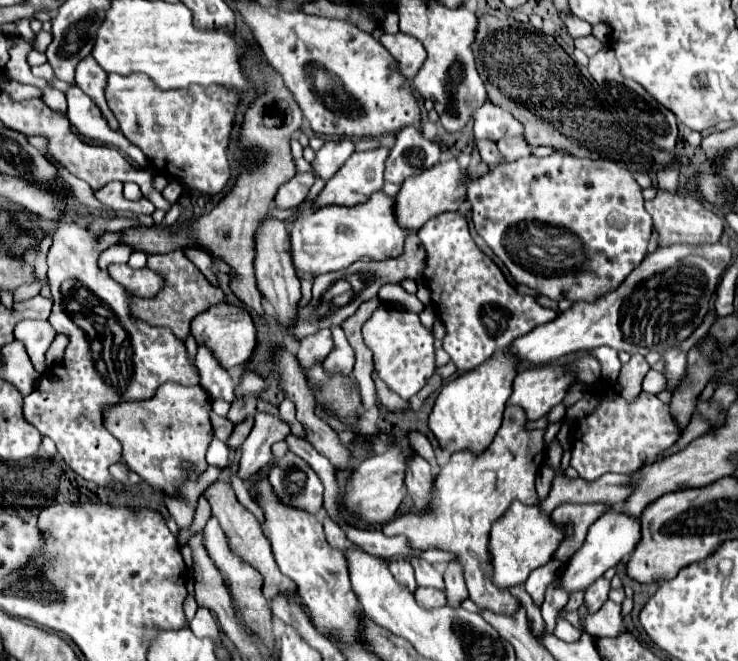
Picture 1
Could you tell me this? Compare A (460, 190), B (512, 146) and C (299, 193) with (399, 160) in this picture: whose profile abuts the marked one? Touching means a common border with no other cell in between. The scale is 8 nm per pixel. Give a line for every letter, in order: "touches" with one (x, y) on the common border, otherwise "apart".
A: touches (423, 170)
B: apart
C: apart

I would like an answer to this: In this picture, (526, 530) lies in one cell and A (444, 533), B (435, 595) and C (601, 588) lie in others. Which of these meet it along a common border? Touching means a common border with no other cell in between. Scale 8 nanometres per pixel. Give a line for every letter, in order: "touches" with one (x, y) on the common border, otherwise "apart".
A: touches (489, 538)
B: apart
C: apart

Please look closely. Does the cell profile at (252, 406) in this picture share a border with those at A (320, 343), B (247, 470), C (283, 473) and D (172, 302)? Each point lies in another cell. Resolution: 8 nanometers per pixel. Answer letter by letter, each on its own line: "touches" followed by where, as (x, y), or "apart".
A: apart
B: touches (263, 412)
C: apart
D: apart

